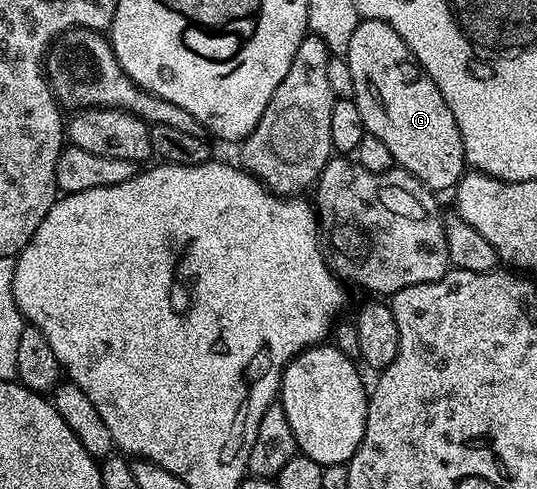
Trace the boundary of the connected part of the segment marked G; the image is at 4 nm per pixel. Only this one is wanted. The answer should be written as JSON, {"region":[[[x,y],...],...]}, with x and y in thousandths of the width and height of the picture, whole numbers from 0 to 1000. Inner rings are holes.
{"region":[[[676,39],[659,57],[659,74],[652,74],[644,125],[652,139],[655,198],[667,213],[667,229],[674,229],[680,268],[704,278],[704,286],[711,286],[711,294],[726,303],[732,333],[743,346],[764,352],[773,364],[786,368],[786,376],[793,376],[799,389],[840,391],[868,354],[860,278],[853,270],[845,229],[838,229],[838,213],[831,213],[823,188],[816,188],[816,172],[801,164],[775,112],[764,106],[756,82],[749,82],[749,74],[741,74],[741,65],[734,65],[734,57],[726,57],[726,49],[711,41]]]}

